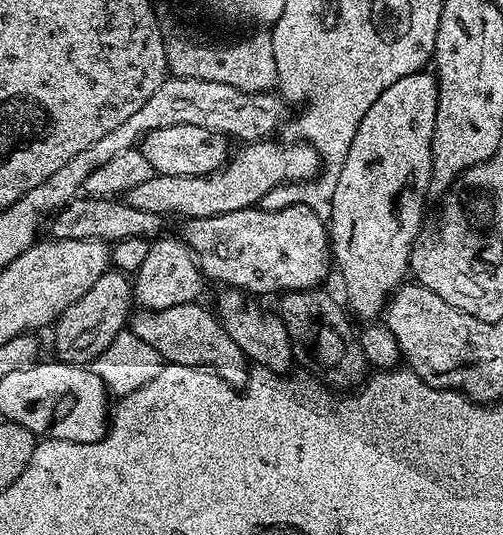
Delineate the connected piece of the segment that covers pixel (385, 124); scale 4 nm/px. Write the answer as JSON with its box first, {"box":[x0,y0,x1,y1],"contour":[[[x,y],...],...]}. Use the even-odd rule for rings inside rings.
{"box":[329,71,439,322],"contour":[[[430,71],[397,78],[397,82],[365,110],[365,118],[361,118],[361,126],[357,126],[357,134],[353,134],[353,142],[349,142],[341,178],[337,178],[337,187],[333,189],[329,235],[333,264],[343,275],[343,288],[347,291],[346,307],[363,322],[382,317],[391,295],[408,279],[411,251],[424,227],[423,207],[429,201],[431,143],[438,105],[439,82]]]}

